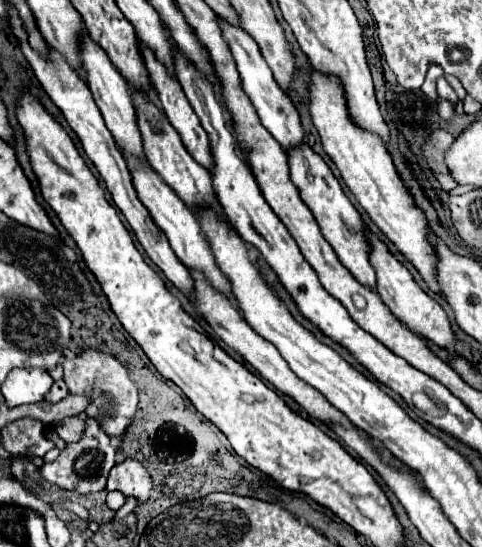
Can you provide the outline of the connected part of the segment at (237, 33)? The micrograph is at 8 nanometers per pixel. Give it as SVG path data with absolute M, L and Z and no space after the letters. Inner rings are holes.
M220 20L220 26L222 26L224 40L228 42L228 46L230 46L232 54L234 54L238 72L240 72L240 76L242 76L244 92L248 94L250 102L254 104L254 108L256 108L256 112L258 112L260 122L264 124L264 128L278 140L278 144L282 146L284 152L288 152L288 150L298 148L300 144L304 144L304 128L302 128L302 124L300 124L298 110L294 108L294 104L292 104L292 100L288 98L288 94L286 94L286 92L278 86L278 82L274 80L272 70L270 70L270 66L266 64L264 56L260 54L258 44L256 44L242 28L230 26L230 24L226 24L224 20Z

